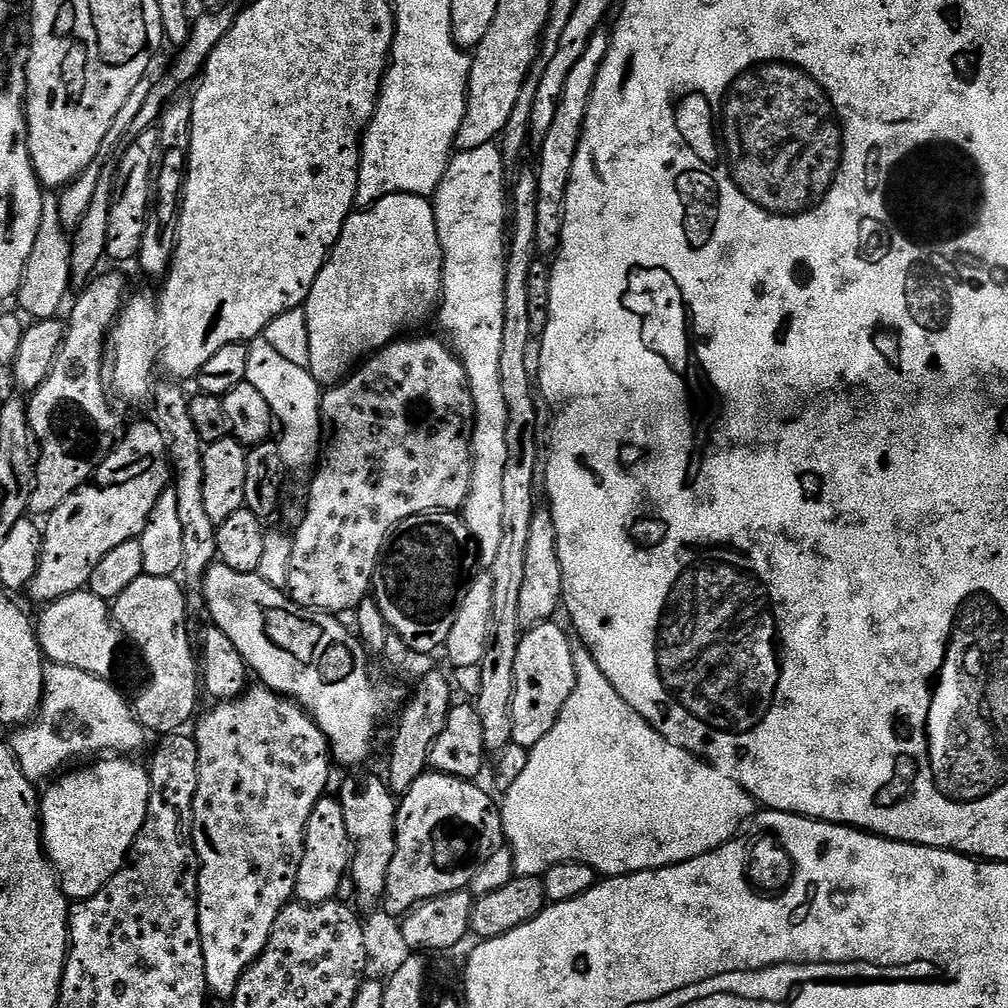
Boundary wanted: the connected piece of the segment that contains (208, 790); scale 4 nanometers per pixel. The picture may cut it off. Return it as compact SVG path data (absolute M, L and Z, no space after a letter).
M263 686L249 687L247 691L234 700L217 703L204 717L195 721L194 739L198 752L198 790L194 794L192 807L192 844L196 848L196 856L200 860L200 877L198 878L198 930L202 938L202 958L206 962L206 982L208 991L213 997L221 996L224 1002L231 1001L236 992L242 974L266 950L266 942L270 942L270 934L274 930L274 922L278 922L278 914L296 895L298 882L298 866L302 866L304 839L306 838L306 822L310 822L310 813L314 806L325 795L328 771L330 769L330 749L327 738L316 725L316 721L296 703L295 700L281 696L279 692L271 692Z

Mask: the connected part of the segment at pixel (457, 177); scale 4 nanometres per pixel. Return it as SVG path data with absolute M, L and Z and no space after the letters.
M490 143L474 146L474 150L457 151L431 197L438 242L442 242L444 251L444 287L438 317L447 343L466 370L474 409L474 427L470 432L472 485L462 509L462 519L478 549L479 563L481 560L484 566L491 566L494 562L498 542L502 540L500 479L508 457L508 410L502 398L500 377L508 183L500 149L495 143Z

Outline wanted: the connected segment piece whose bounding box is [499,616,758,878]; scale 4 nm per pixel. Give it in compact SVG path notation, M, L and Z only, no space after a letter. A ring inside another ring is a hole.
M567 616L560 622L561 628L567 634L567 641L570 644L571 657L574 663L574 690L570 698L566 698L566 706L562 706L562 714L558 714L558 722L550 726L550 730L533 748L527 749L528 761L523 767L522 774L515 779L507 792L503 793L502 803L499 805L500 821L504 827L504 840L507 847L512 849L512 861L516 867L516 876L543 877L544 871L550 866L558 866L558 862L582 862L590 866L601 877L609 876L629 876L635 872L649 872L655 868L665 868L681 864L687 860L698 858L702 854L721 848L728 840L732 840L751 821L758 811L758 805L752 799L752 795L745 788L738 786L726 774L722 774L711 764L693 756L691 752L682 750L674 746L662 734L658 734L632 707L623 700L610 686L606 674L598 670L598 662L594 662L593 655L589 648L582 642L581 635L578 634L572 624L572 620Z

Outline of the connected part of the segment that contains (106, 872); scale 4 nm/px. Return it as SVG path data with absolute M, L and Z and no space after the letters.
M100 758L73 767L57 775L39 797L44 851L69 901L89 900L118 874L146 822L150 778L147 767L132 760Z

